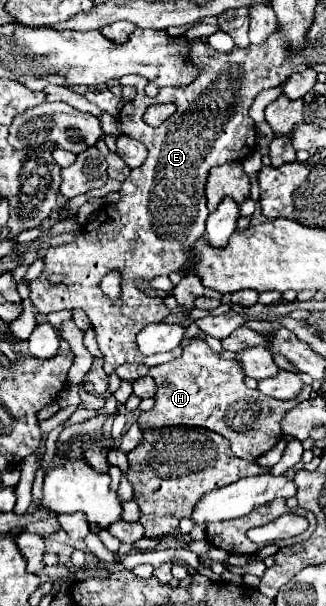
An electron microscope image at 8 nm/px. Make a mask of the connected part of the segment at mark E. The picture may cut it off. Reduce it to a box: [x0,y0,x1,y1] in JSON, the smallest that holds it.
[29,34,307,374]

